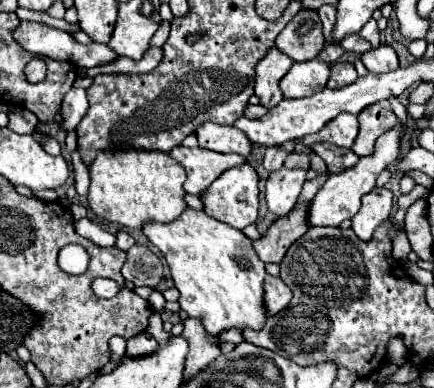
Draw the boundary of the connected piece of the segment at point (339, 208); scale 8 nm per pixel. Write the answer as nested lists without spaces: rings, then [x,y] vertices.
[[[396,124],[392,130],[388,130],[384,136],[378,138],[376,148],[370,156],[364,156],[358,160],[356,166],[340,172],[340,174],[330,174],[328,180],[322,184],[322,188],[316,192],[316,196],[310,200],[308,208],[308,224],[310,226],[340,226],[342,220],[352,218],[360,210],[360,198],[370,192],[376,184],[378,174],[394,164],[400,154],[400,124]]]

